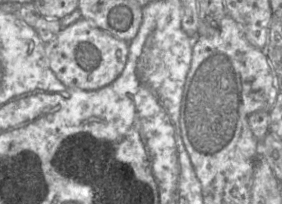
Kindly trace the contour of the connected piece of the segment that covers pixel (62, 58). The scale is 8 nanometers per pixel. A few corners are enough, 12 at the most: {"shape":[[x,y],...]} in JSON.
{"shape":[[81,18],[45,43],[64,85],[121,75],[129,43]]}

